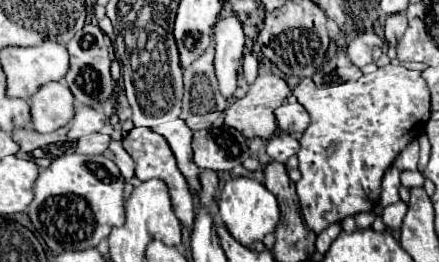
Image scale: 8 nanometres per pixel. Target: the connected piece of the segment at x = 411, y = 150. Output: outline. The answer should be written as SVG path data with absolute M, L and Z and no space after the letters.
M411 140L405 150L395 158L395 166L399 170L417 170L417 162L419 162L419 142Z

